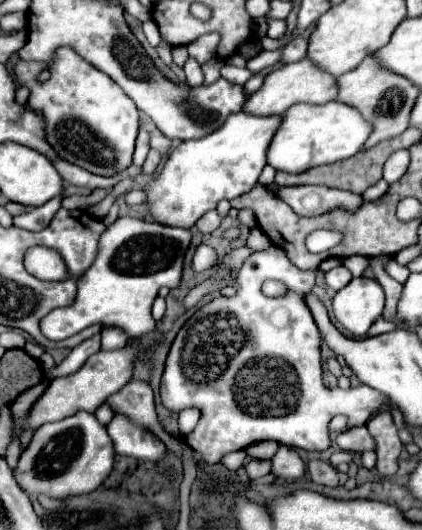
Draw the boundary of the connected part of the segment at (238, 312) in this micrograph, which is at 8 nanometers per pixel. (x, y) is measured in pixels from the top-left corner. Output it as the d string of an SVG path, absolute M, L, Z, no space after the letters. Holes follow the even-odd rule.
M270 246L268 250L264 250L264 252L260 252L260 254L258 254L258 252L256 252L256 254L250 254L250 256L246 258L244 266L242 266L240 272L238 272L238 280L236 280L238 290L236 290L236 294L234 294L232 298L218 296L218 298L210 300L208 304L204 304L200 310L196 310L194 316L190 316L190 318L186 320L186 324L180 328L178 336L174 338L172 348L170 348L166 358L165 368L161 378L160 398L162 404L164 404L170 412L180 412L180 410L192 408L192 406L194 406L194 408L200 408L200 412L202 412L200 424L194 428L192 434L186 436L186 442L188 442L190 448L194 448L196 452L202 454L204 462L216 464L224 454L234 452L234 450L244 450L244 448L248 448L250 444L264 442L264 440L274 440L274 442L278 442L278 444L286 444L286 446L300 448L300 450L312 450L312 452L314 452L314 450L318 450L318 452L320 452L320 450L328 450L330 444L332 444L332 442L330 442L330 434L328 434L328 422L330 422L336 414L348 416L348 426L362 426L372 414L376 414L378 410L384 408L384 396L382 396L378 390L374 390L374 388L368 388L368 386L360 384L360 386L348 388L348 390L342 390L342 388L330 390L330 388L326 388L324 382L322 382L322 368L320 368L320 344L322 344L322 338L320 338L320 332L318 332L318 328L316 328L316 324L314 324L314 320L312 320L310 310L306 310L304 300L302 300L302 296L304 296L306 292L312 290L317 272L318 270L316 270L316 268L314 268L314 270L300 270L300 268L296 268L294 264L290 264L290 260L286 260L286 254L282 254L280 248L274 248L274 246ZM266 280L280 280L280 282L284 282L284 284L290 288L290 292L286 294L286 298L268 298L268 296L264 296L262 290L260 290L260 286L262 286Z

